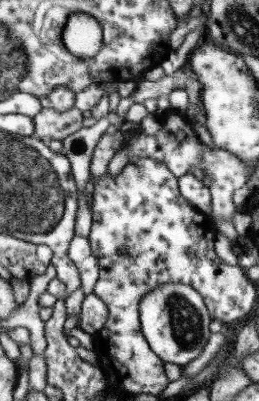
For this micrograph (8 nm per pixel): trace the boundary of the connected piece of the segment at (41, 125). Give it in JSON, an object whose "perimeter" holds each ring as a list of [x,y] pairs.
{"perimeter":[[[76,107],[66,111],[58,112],[54,108],[42,108],[41,111],[33,117],[35,133],[33,136],[45,143],[52,139],[63,140],[72,133],[76,133],[84,127],[85,115]]]}

